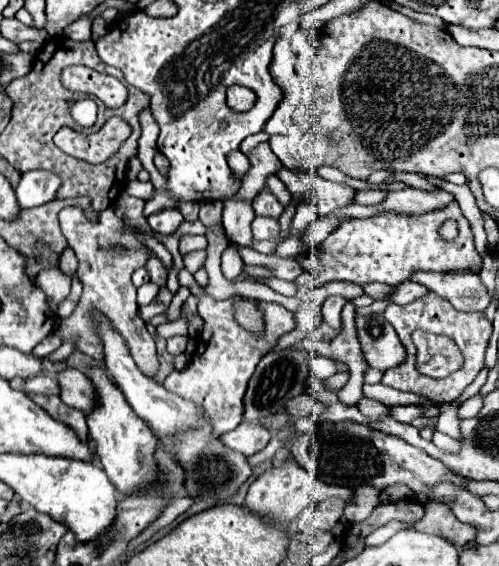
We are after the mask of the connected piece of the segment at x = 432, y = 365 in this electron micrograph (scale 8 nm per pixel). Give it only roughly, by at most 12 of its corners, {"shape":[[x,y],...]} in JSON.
{"shape":[[416,330],[419,371],[447,377],[461,367],[453,339]]}

